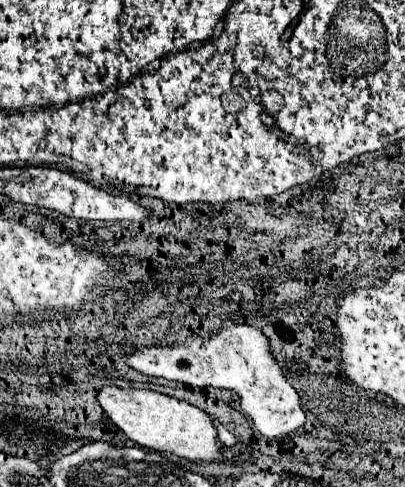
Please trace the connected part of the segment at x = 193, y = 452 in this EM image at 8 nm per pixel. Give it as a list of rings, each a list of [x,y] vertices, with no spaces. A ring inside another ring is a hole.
[[[102,387],[98,391],[98,403],[106,417],[136,445],[152,449],[158,453],[174,453],[188,461],[214,461],[220,455],[220,441],[216,439],[216,429],[212,417],[202,409],[178,401],[170,395],[144,391],[144,389],[122,389],[122,387]]]

